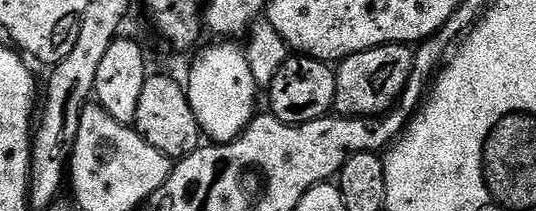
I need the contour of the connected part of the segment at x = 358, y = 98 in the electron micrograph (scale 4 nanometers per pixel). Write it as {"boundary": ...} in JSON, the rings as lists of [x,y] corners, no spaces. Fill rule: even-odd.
{"boundary":[[[388,43],[386,47],[376,47],[363,53],[355,53],[351,57],[342,59],[336,68],[337,92],[333,102],[333,111],[338,116],[351,119],[367,119],[370,117],[380,117],[386,111],[393,110],[397,106],[403,89],[409,80],[409,74],[413,68],[414,48],[409,45],[399,43]]]}

